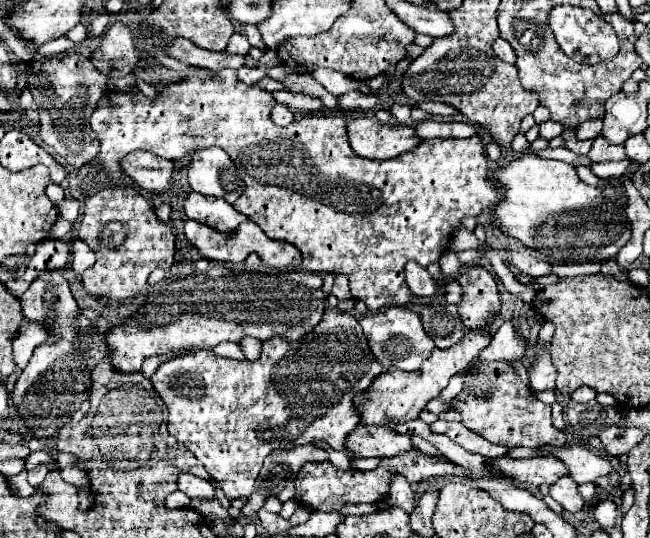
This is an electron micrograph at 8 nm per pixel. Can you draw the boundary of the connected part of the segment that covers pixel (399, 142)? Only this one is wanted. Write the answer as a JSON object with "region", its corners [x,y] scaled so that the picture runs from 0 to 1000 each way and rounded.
{"region":[[[549,219],[534,230],[537,268],[555,294],[598,297],[632,283],[648,268],[638,238],[586,230],[580,219]]]}

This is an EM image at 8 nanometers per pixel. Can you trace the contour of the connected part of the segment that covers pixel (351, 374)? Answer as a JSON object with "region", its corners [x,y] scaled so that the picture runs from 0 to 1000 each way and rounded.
{"region":[[[506,576],[488,613],[457,636],[432,636],[432,628],[405,636],[402,665],[392,673],[368,673],[331,662],[328,651],[303,651],[251,673],[232,710],[257,751],[260,807],[297,840],[315,874],[340,900],[346,922],[362,929],[383,926],[389,918],[405,851],[423,833],[503,822],[512,836],[522,836],[537,851],[549,851],[531,829],[534,810],[549,792],[543,736],[565,721],[586,688],[589,680],[574,665],[549,591],[534,580]]]}

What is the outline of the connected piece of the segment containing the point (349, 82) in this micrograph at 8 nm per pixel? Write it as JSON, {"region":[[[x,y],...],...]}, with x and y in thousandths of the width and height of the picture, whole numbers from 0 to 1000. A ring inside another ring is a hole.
{"region":[[[488,126],[488,130],[482,134],[482,141],[485,141],[485,149],[488,149],[503,171],[509,171],[509,175],[515,175],[515,178],[531,175],[531,171],[537,171],[537,167],[552,167],[552,171],[562,171],[562,175],[571,171],[571,167],[565,164],[565,156],[549,152],[549,149],[543,149],[543,145],[537,145],[537,141],[525,138],[525,134],[506,130],[506,126]]]}

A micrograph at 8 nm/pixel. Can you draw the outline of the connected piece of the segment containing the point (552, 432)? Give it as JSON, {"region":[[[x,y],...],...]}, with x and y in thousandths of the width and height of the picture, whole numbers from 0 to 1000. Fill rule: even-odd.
{"region":[[[743,673],[715,703],[715,732],[703,736],[697,758],[709,766],[712,788],[758,825],[795,829],[866,829],[872,810],[848,784],[848,755],[820,740],[783,673]]]}

